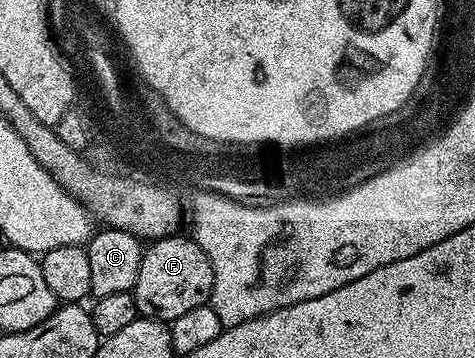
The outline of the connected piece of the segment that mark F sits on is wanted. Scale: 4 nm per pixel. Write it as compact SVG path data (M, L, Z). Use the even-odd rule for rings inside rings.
M180 237L155 239L145 249L134 291L137 315L170 324L193 308L209 305L214 288L214 272L210 260L192 237Z

